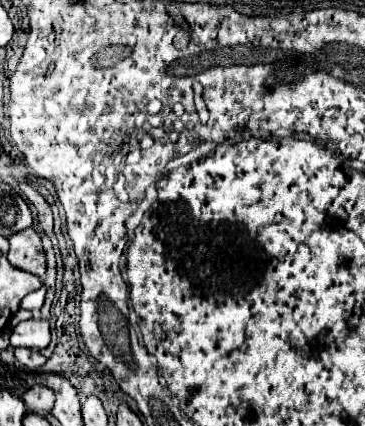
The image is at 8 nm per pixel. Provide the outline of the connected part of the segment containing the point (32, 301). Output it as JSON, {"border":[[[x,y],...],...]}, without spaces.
{"border":[[[43,285],[37,293],[29,293],[23,301],[21,301],[21,309],[31,309],[33,313],[37,313],[45,301],[45,293],[47,293],[47,287]]]}

